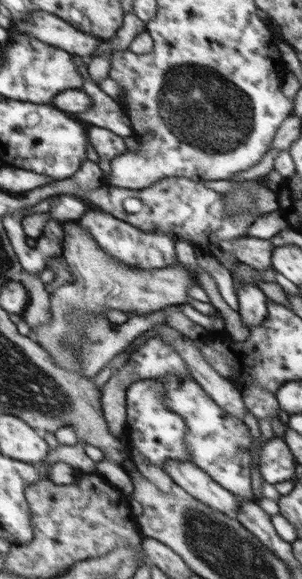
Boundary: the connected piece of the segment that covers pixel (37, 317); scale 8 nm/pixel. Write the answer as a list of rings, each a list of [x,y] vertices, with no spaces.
[[[22,271],[19,283],[30,294],[30,302],[21,314],[21,318],[26,320],[30,328],[36,328],[40,324],[51,322],[50,308],[52,304],[50,303],[50,294],[47,293],[45,284],[39,279],[39,276],[31,276],[28,272]]]

